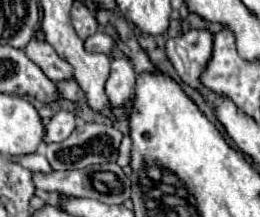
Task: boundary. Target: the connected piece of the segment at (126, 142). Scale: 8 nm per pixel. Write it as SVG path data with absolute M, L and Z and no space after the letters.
M124 136L124 138L122 138L122 144L120 144L118 160L116 160L116 164L118 164L120 168L124 168L124 166L128 166L128 164L130 164L130 146L132 146L130 136Z

